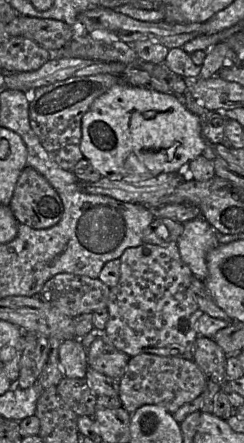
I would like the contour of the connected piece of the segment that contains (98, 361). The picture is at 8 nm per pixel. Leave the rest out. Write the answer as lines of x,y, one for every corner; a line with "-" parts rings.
105,334
97,337
87,349
88,366
118,381
124,375
130,358
118,350

